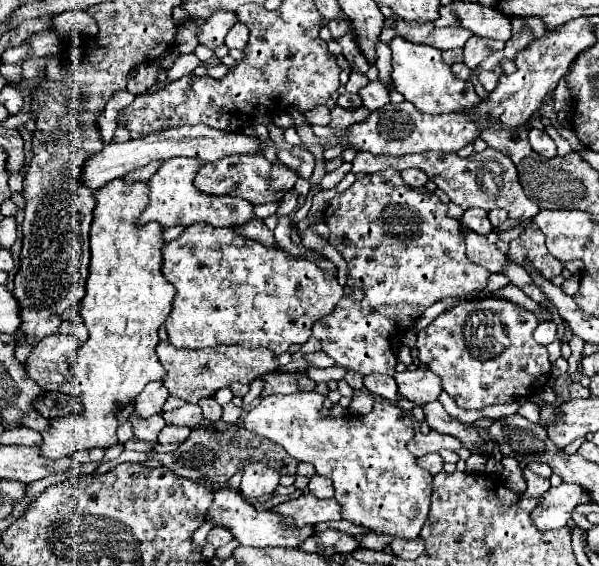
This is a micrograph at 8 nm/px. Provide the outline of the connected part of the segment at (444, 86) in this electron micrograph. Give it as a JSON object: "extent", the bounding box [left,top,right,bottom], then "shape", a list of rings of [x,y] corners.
{"extent":[388,37,482,113],"shape":[[[396,37],[388,43],[392,51],[392,81],[394,89],[404,95],[406,101],[410,101],[418,111],[422,113],[450,113],[450,111],[462,111],[478,105],[482,101],[472,81],[460,81],[454,77],[452,69],[442,61],[442,51],[430,45],[418,45],[410,43],[402,37]]]}

